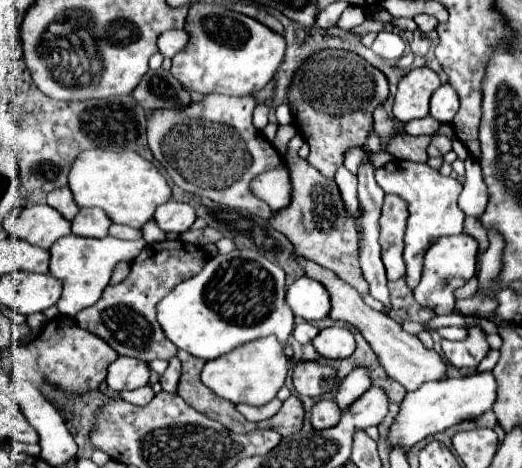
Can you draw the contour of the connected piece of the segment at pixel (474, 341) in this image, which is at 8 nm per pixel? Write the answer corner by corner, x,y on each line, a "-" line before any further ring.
469,327
469,337
465,341
441,341
441,347
447,363
459,369
475,369
489,351
485,335
479,327

